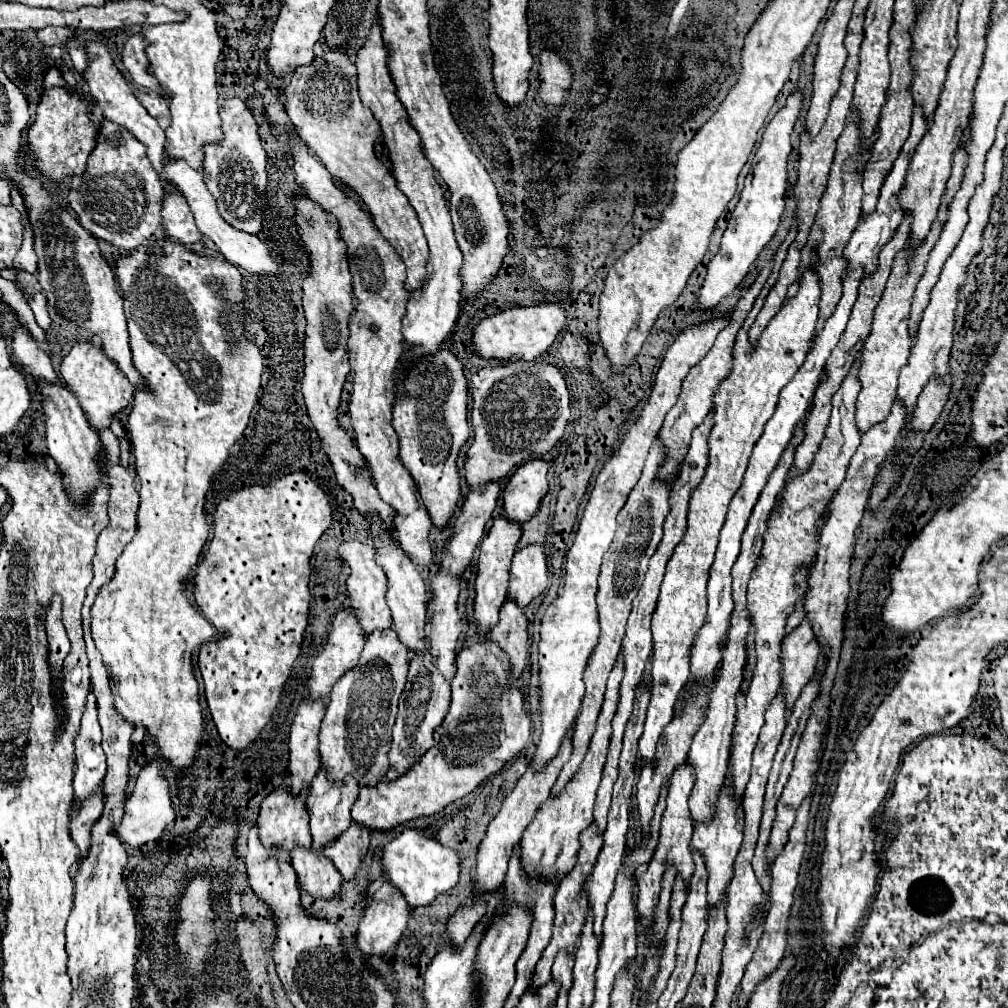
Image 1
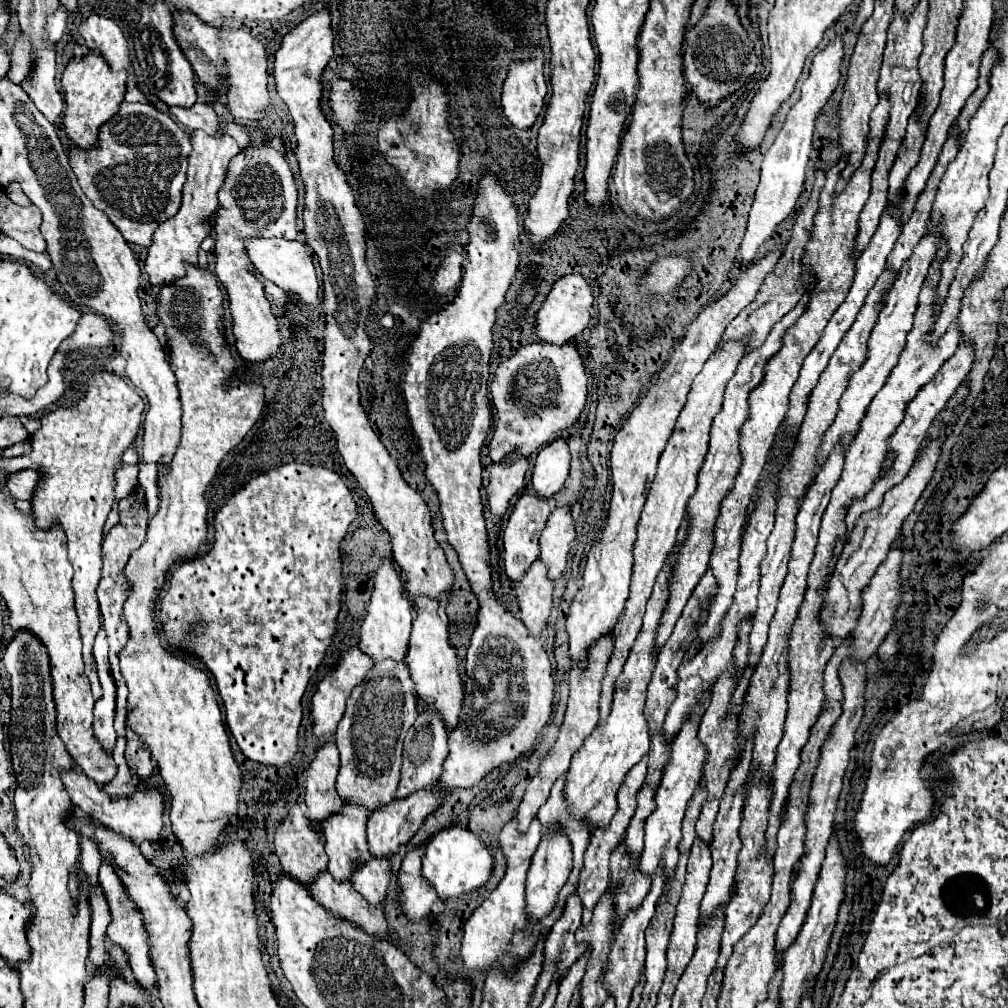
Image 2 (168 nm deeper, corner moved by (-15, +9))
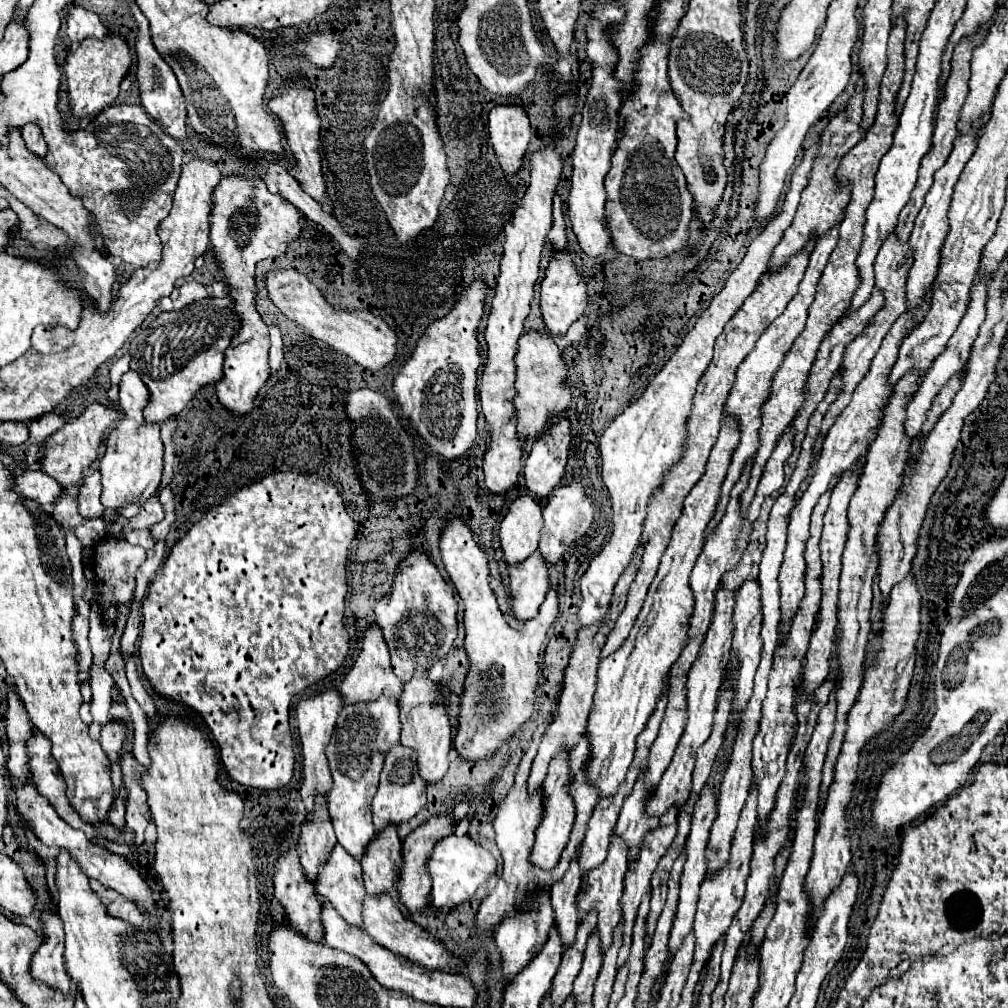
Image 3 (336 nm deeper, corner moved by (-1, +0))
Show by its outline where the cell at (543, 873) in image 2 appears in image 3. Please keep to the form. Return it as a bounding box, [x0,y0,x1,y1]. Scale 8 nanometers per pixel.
[531,752,573,870]

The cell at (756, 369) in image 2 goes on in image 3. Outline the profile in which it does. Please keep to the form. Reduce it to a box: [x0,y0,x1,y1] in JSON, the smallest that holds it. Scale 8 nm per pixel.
[705,224,839,538]

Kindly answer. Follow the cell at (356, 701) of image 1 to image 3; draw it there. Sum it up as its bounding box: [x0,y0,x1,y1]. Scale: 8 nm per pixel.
[325,698,399,860]

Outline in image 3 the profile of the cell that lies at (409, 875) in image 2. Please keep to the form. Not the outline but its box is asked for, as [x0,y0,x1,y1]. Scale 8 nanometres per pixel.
[399,814,453,912]

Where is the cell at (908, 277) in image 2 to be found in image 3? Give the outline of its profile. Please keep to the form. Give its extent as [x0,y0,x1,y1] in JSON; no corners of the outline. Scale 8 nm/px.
[905,122,983,312]

